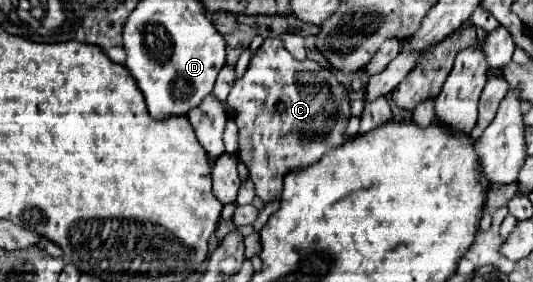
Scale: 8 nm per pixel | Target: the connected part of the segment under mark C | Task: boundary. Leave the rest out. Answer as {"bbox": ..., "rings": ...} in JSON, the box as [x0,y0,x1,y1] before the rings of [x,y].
{"bbox":[226,37,350,203],"rings":[[[280,37],[266,39],[262,45],[266,45],[266,51],[258,49],[258,53],[252,57],[244,77],[232,85],[226,105],[234,111],[234,121],[240,129],[238,155],[250,171],[250,179],[256,185],[256,197],[260,197],[264,203],[272,203],[280,201],[282,197],[284,175],[294,169],[310,167],[324,153],[344,143],[344,131],[350,119],[350,99],[346,87],[334,83],[332,71],[320,67],[310,59],[292,59],[292,55],[284,49]]]}

